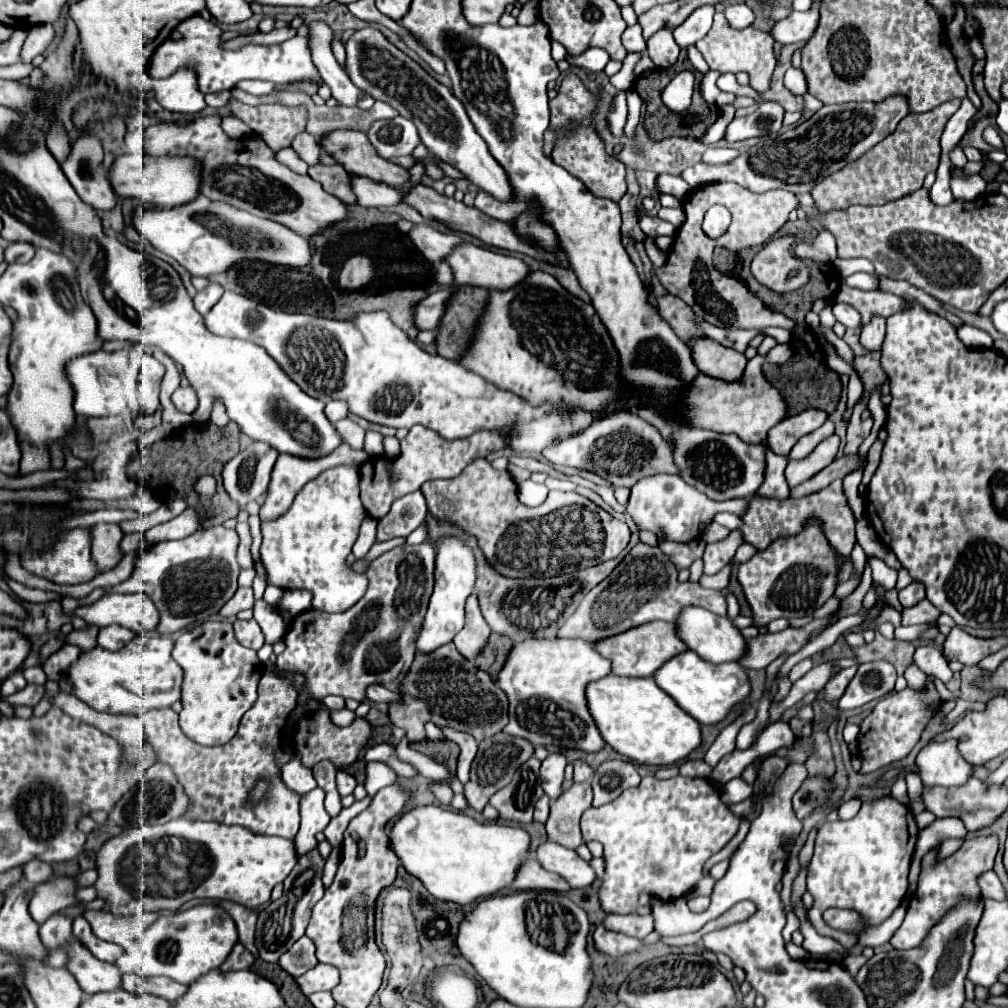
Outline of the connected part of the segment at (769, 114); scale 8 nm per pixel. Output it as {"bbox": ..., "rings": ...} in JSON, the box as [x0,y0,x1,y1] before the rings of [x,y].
{"bbox":[724,101,784,143],"rings":[[[764,101],[762,105],[758,105],[754,113],[746,117],[734,117],[732,123],[726,127],[724,139],[728,143],[734,143],[750,137],[778,133],[782,129],[782,115],[784,115],[784,109],[778,103]]]}

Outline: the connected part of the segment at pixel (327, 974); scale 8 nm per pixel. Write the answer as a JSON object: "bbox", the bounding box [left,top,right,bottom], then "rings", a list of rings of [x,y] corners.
{"bbox":[296,963,338,995],"rings":[[[318,963],[304,975],[296,977],[296,983],[304,995],[312,995],[316,991],[332,991],[338,985],[338,969],[326,963]]]}

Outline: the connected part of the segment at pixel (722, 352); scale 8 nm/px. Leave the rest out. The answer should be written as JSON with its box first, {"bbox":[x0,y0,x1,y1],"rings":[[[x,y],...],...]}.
{"bbox":[688,337,746,381],"rings":[[[710,337],[690,339],[688,347],[694,355],[696,367],[704,375],[724,379],[724,381],[736,381],[742,377],[746,367],[746,357],[742,353],[730,347],[724,347]]]}

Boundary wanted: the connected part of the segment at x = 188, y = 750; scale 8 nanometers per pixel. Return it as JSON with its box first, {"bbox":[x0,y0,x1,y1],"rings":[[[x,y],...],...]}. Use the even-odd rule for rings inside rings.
{"bbox":[142,671,300,839],"rings":[[[264,671],[254,707],[244,713],[236,735],[220,747],[202,747],[190,741],[178,725],[178,713],[172,709],[154,709],[142,715],[142,725],[146,727],[148,741],[156,753],[156,763],[166,763],[174,775],[178,775],[188,797],[188,809],[182,817],[240,825],[256,835],[294,839],[300,825],[300,797],[284,785],[280,767],[276,765],[276,749],[282,743],[282,729],[288,715],[296,707],[296,697],[298,691],[294,691],[294,683],[290,683],[290,679],[278,679],[274,671]],[[260,779],[268,781],[270,791],[264,799],[252,801],[250,793]]]}

